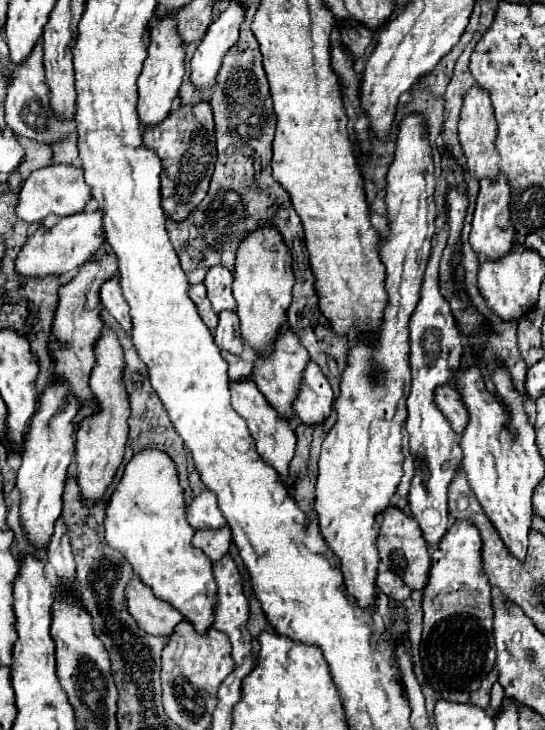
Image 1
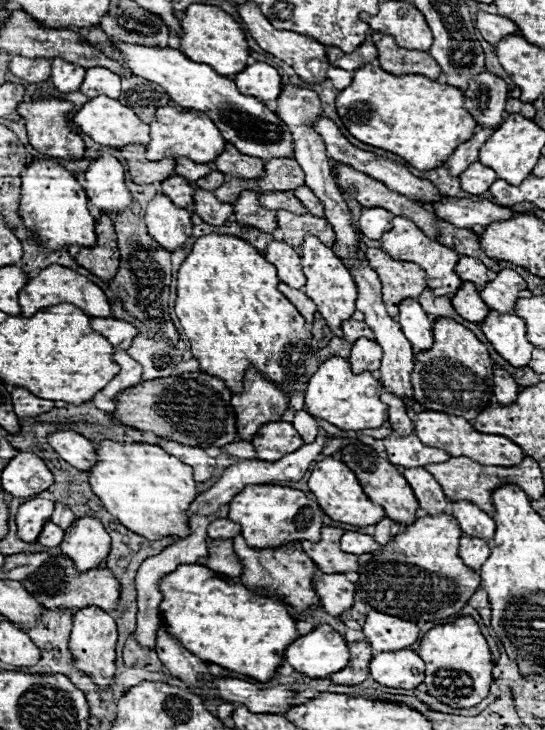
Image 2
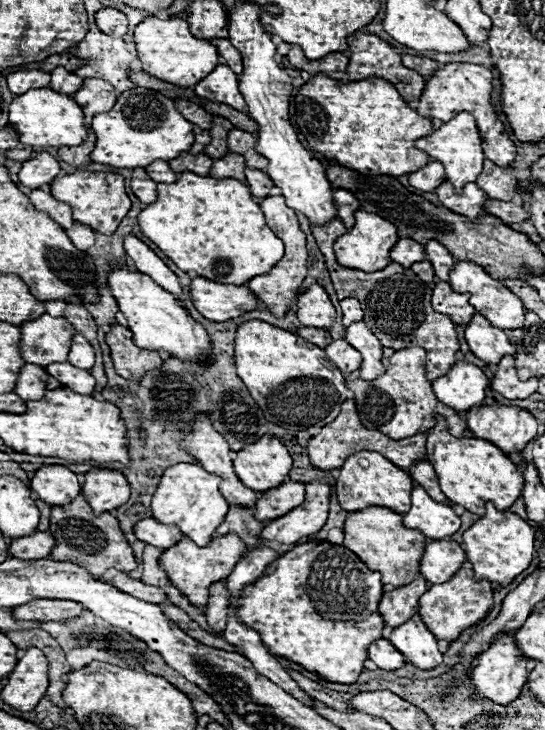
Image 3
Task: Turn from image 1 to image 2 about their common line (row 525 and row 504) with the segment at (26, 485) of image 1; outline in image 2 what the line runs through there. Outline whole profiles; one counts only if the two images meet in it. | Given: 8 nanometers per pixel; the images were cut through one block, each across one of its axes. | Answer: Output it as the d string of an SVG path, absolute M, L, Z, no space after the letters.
M32 498L24 502L16 512L16 524L18 524L18 536L24 542L36 542L42 526L50 520L54 512L54 502L44 498Z

